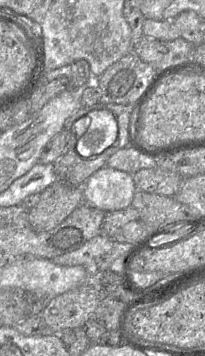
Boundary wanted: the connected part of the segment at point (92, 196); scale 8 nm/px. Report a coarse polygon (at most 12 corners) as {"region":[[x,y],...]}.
{"region":[[107,165],[83,185],[84,203],[128,208],[133,174]]}

